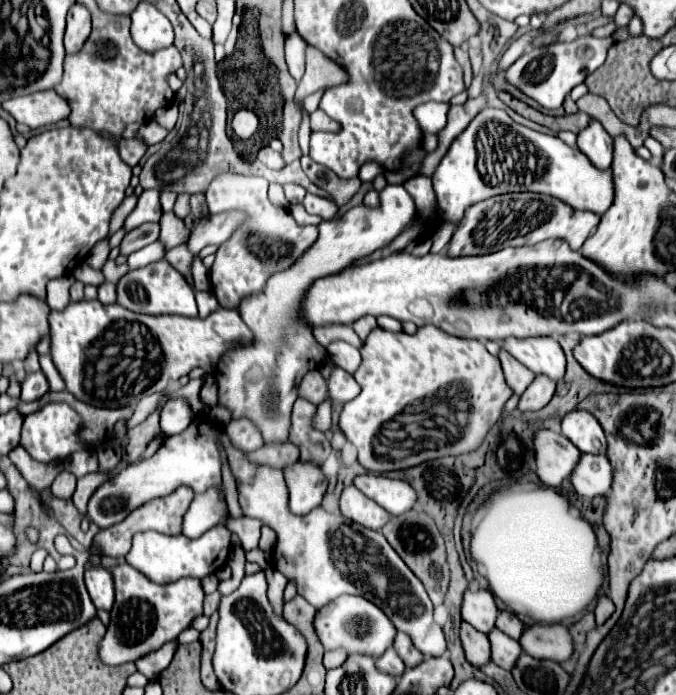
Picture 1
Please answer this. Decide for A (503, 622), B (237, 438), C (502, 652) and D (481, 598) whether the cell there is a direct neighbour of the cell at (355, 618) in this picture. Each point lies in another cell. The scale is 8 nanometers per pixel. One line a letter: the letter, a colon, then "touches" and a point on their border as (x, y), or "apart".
A: apart
B: apart
C: apart
D: apart

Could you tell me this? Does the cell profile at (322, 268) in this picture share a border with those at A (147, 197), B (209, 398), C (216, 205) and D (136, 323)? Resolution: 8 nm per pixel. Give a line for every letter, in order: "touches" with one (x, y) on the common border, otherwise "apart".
A: apart
B: touches (216, 387)
C: touches (278, 272)
D: touches (239, 345)

